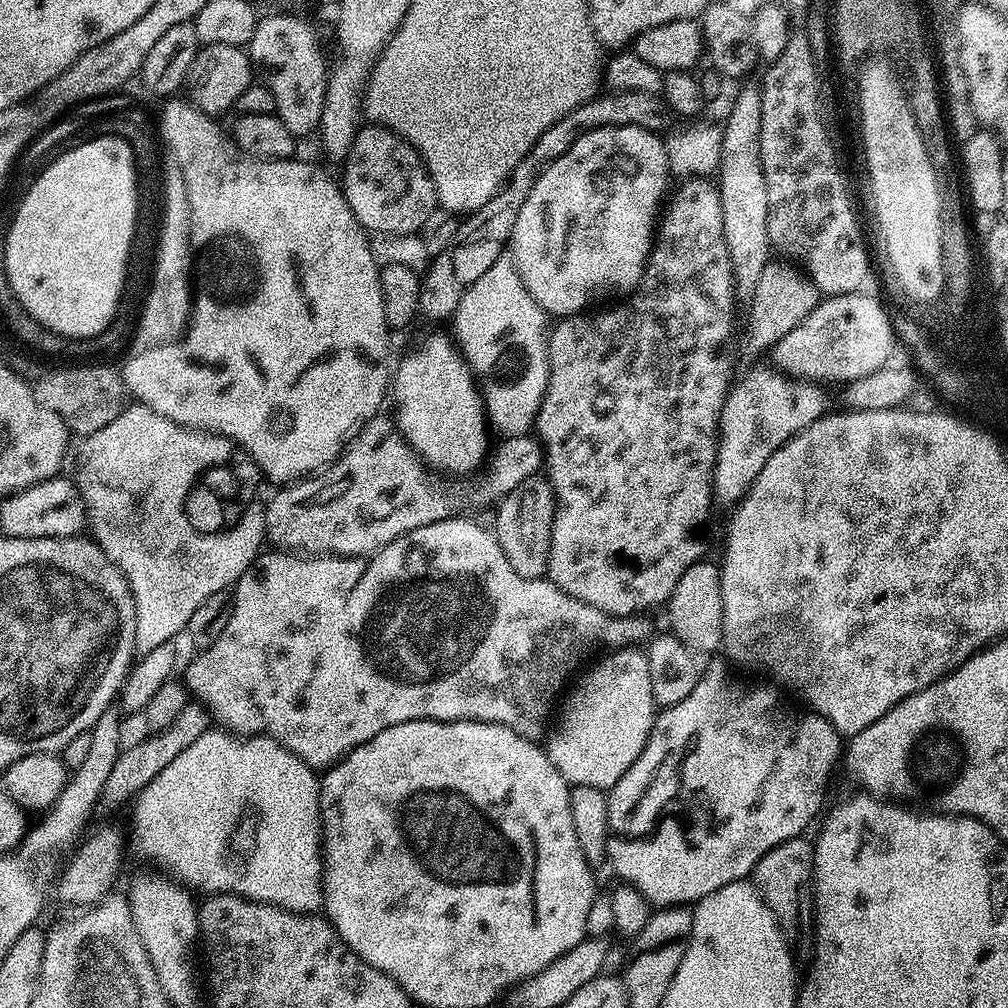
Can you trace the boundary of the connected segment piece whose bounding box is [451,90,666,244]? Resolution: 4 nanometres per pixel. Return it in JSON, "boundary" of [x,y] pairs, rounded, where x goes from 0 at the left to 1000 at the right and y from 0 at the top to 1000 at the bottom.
{"boundary":[[[603,89],[598,93],[590,94],[579,103],[573,104],[571,108],[565,109],[556,120],[550,121],[530,141],[526,149],[522,150],[521,156],[510,165],[496,188],[473,210],[463,211],[459,215],[460,223],[456,227],[451,227],[447,234],[452,237],[454,242],[456,240],[468,240],[468,238],[502,236],[502,232],[508,232],[510,219],[514,216],[514,208],[518,208],[518,200],[522,200],[532,178],[555,155],[562,153],[562,149],[565,149],[565,145],[569,145],[569,141],[573,141],[573,137],[577,137],[577,133],[585,133],[585,129],[590,127],[608,127],[609,125],[621,125],[622,123],[654,132],[656,130],[655,126],[659,123],[659,111],[661,112],[661,104],[658,98],[651,93]]]}

